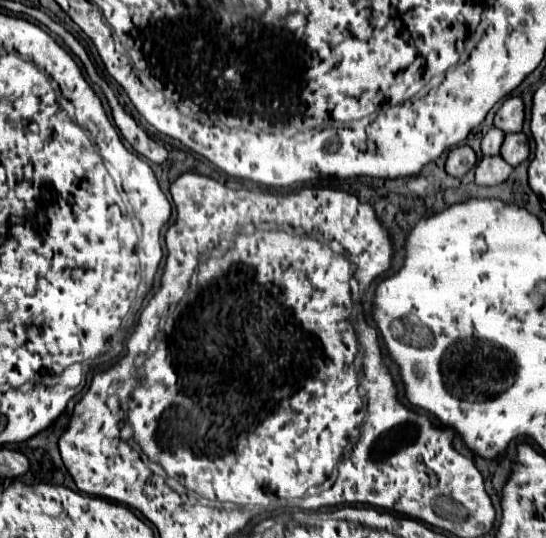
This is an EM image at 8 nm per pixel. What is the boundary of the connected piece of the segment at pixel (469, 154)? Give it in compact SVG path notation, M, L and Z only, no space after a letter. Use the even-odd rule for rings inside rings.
M462 145L450 151L446 161L446 171L452 177L464 177L476 165L476 153L472 147Z

